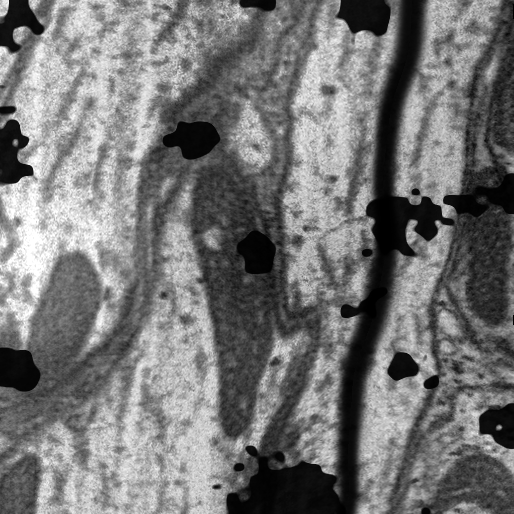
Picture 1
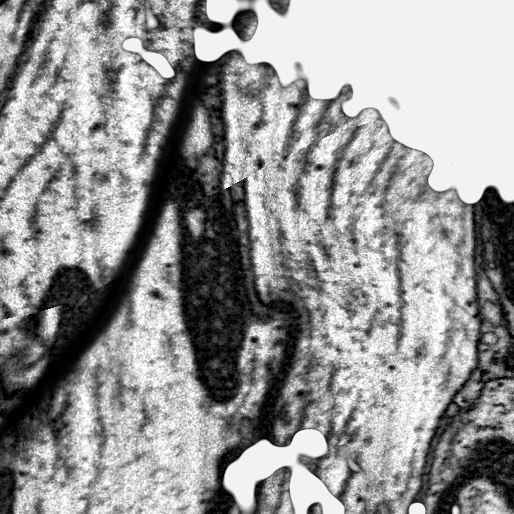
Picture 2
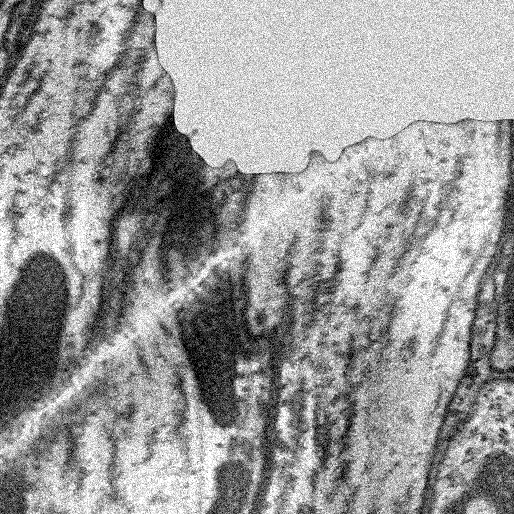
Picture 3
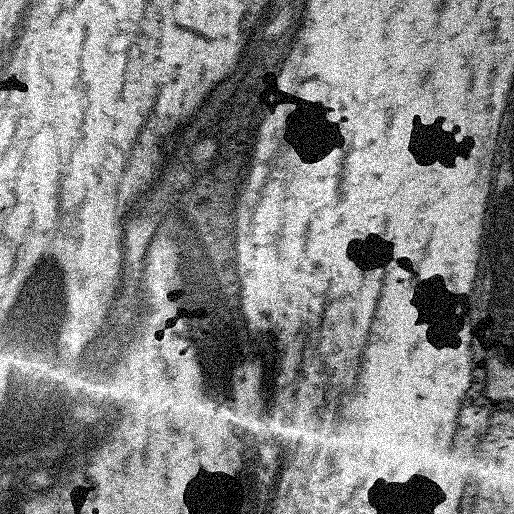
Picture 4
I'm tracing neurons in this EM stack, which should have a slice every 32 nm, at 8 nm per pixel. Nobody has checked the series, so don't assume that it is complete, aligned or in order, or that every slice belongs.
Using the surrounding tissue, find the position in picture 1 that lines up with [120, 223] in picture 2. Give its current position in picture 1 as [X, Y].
[117, 203]

